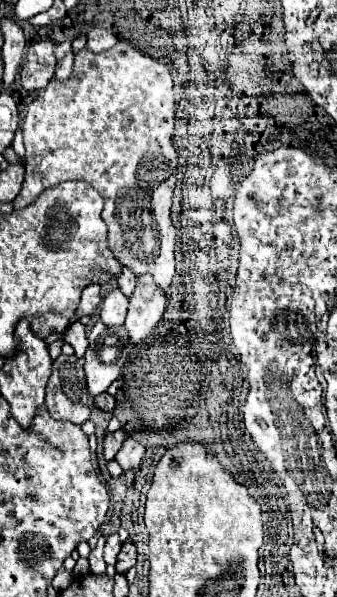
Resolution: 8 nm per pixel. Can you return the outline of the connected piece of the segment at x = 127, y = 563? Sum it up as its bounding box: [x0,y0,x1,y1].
[115,539,137,573]

